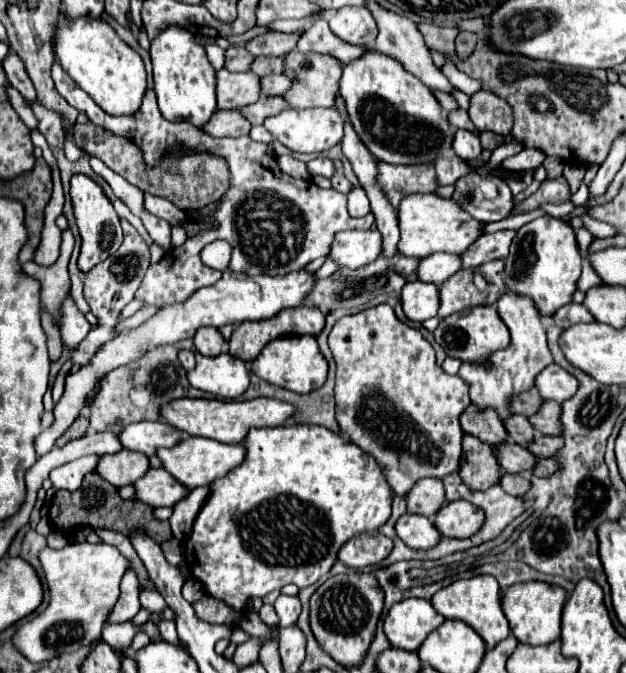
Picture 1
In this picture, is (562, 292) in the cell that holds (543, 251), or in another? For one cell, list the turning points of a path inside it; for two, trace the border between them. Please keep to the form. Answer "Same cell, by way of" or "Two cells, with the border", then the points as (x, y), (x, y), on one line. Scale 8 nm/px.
Same cell, by way of (551, 272)

